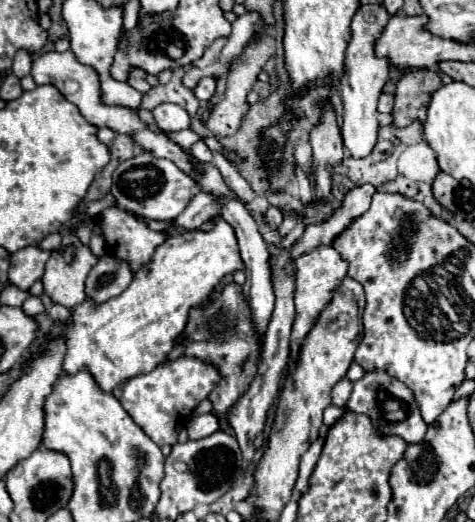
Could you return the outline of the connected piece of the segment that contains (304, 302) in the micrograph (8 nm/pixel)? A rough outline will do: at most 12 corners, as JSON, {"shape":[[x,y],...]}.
{"shape":[[329,246],[297,266],[291,360],[315,316],[347,276],[347,260]]}

